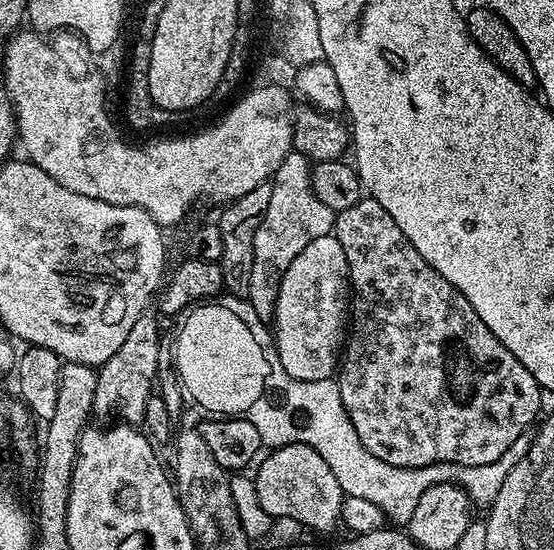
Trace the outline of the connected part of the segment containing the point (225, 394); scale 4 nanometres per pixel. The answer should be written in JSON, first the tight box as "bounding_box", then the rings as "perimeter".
{"bounding_box":[175,304,265,414],"perimeter":[[[199,304],[186,311],[182,319],[183,327],[175,334],[175,366],[186,397],[190,401],[192,398],[203,412],[211,414],[214,410],[224,410],[227,414],[232,410],[242,410],[256,398],[260,383],[263,382],[265,367],[259,347],[244,329],[248,319],[244,315],[234,314],[227,306],[215,305],[219,304]]]}

